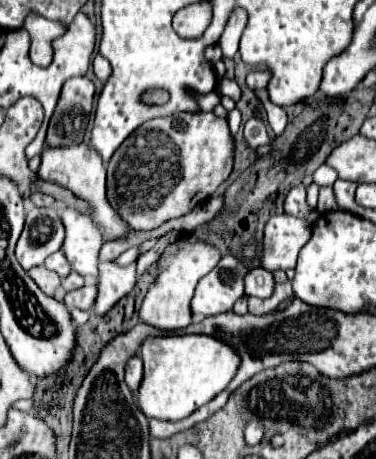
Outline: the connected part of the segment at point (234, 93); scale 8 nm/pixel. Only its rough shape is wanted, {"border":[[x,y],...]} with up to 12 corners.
{"border":[[223,78],[223,96],[241,98],[241,90],[235,80]]}

